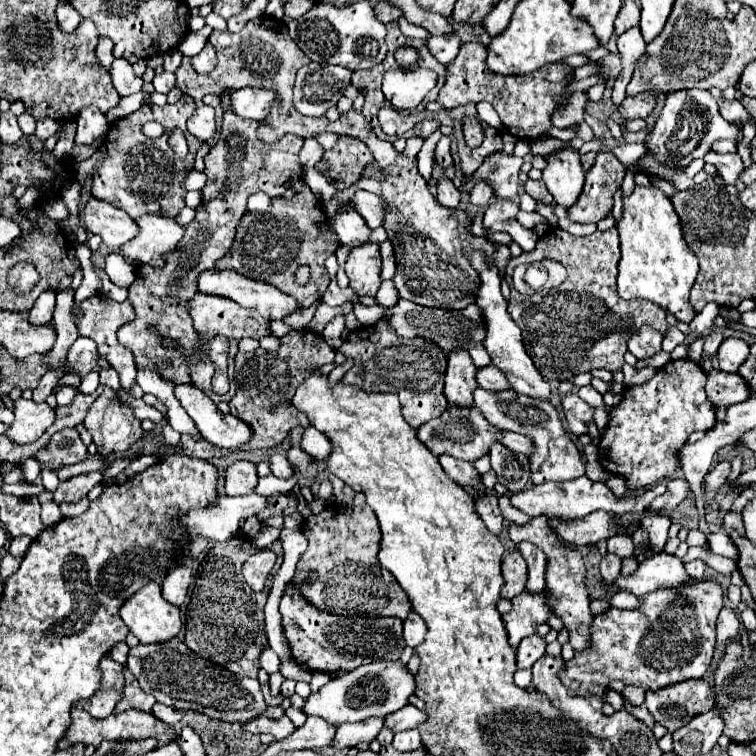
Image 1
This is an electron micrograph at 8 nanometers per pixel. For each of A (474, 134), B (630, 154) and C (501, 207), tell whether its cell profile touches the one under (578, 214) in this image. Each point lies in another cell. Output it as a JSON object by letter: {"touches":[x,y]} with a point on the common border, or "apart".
{"A":"apart","B":{"touches":[619,160]},"C":"apart"}

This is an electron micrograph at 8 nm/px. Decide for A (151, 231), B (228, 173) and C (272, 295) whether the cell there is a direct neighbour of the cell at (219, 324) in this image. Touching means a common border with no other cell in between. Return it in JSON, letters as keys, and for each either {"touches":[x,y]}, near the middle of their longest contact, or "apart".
{"A":"apart","B":{"touches":[195,329]},"C":{"touches":[236,303]}}

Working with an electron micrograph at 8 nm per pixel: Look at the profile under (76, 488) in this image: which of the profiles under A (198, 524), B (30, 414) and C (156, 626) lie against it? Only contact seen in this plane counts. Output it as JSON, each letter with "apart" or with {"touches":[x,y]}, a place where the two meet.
{"A":"apart","B":"apart","C":"apart"}

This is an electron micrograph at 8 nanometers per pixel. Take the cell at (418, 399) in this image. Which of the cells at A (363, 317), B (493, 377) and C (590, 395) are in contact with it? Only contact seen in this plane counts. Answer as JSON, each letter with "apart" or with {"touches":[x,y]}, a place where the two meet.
{"A":{"touches":[371,325]},"B":"apart","C":"apart"}

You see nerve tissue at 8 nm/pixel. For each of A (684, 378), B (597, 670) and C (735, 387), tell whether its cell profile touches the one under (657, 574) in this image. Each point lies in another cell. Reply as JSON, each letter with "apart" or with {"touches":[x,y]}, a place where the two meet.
{"A":"apart","B":{"touches":[667,588]},"C":"apart"}

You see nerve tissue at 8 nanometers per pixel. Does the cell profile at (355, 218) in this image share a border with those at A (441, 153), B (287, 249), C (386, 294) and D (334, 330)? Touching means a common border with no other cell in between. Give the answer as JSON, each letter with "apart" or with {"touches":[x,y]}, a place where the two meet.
{"A":"apart","B":{"touches":[337,237]},"C":"apart","D":"apart"}

